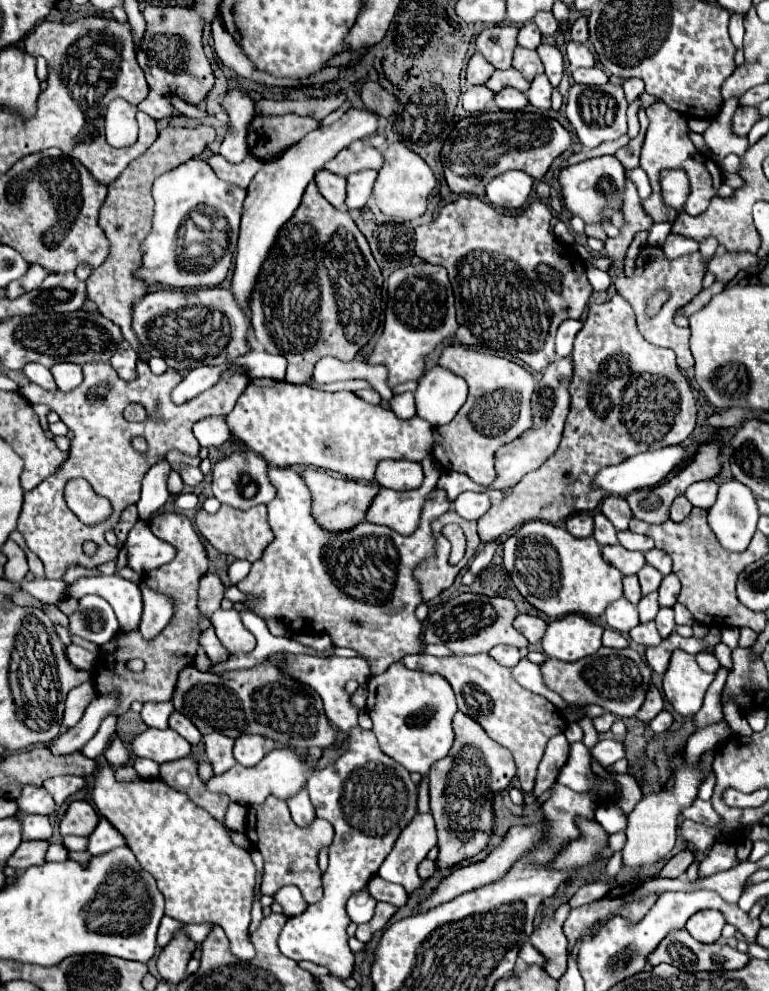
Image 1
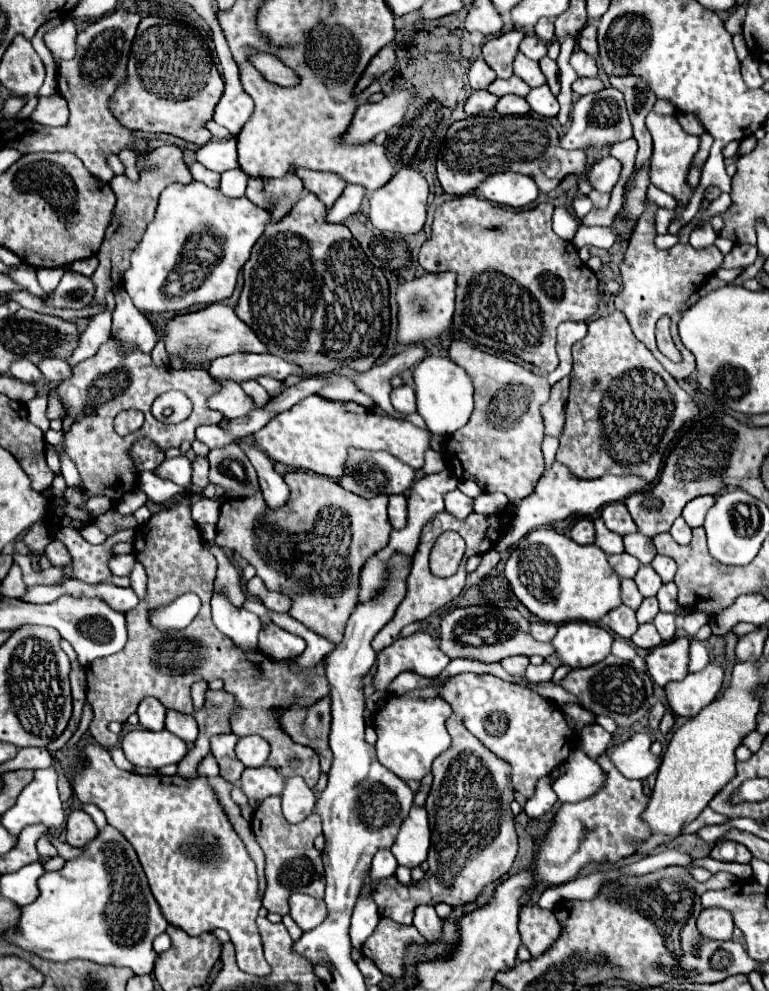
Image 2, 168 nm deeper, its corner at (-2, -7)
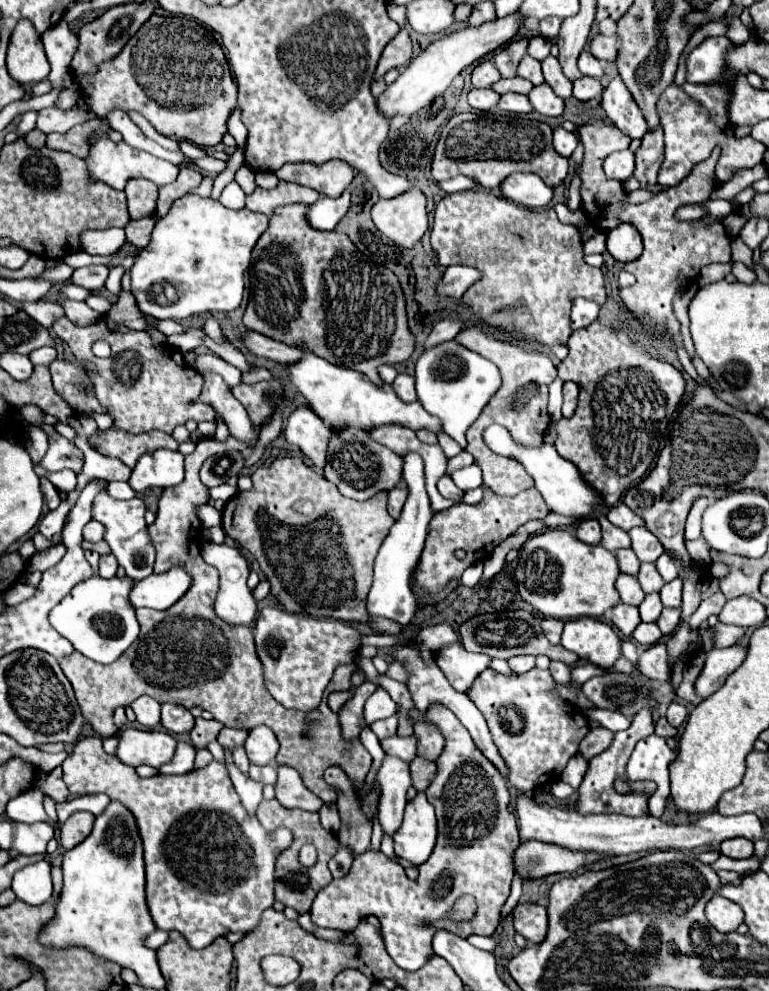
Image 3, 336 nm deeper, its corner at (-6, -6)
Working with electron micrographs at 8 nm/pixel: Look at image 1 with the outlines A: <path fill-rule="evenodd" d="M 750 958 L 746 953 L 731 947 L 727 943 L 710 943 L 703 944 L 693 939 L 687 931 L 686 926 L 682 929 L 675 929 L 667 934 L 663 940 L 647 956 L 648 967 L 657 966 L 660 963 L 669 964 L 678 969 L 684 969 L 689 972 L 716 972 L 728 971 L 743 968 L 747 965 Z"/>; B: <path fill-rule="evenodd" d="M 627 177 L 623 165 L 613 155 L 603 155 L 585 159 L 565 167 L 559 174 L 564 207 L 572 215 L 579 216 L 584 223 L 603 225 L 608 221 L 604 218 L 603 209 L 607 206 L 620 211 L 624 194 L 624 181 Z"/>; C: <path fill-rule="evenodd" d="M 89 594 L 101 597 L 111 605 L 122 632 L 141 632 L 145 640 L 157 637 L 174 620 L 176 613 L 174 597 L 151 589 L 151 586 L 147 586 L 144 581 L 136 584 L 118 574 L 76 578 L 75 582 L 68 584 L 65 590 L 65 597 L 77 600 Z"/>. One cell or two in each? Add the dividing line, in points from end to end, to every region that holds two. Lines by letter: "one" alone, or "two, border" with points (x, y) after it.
A: one
B: one
C: two, border (138, 584), (142, 608), (138, 630)

